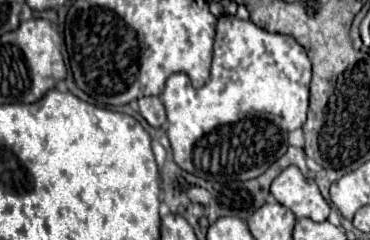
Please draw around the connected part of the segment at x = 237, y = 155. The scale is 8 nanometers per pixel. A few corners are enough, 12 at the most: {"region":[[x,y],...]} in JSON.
{"region":[[220,16],[210,82],[160,94],[174,162],[252,180],[306,122],[292,38]]}

